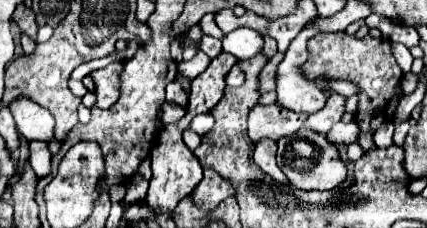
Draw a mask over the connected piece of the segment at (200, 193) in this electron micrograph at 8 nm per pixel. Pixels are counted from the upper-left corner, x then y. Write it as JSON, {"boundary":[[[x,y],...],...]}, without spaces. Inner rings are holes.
{"boundary":[[[203,168],[203,180],[191,192],[191,200],[201,210],[217,208],[225,198],[235,196],[233,184],[211,168]]]}

